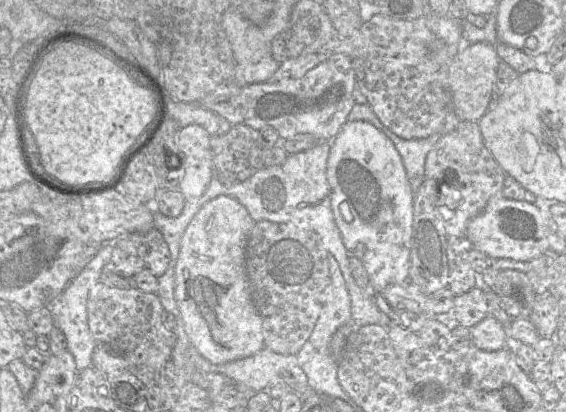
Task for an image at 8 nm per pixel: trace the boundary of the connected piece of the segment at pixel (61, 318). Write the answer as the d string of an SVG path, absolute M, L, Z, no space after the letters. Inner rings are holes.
M113 243L101 245L96 256L71 280L50 306L55 326L65 335L67 350L74 356L78 371L92 366L92 354L98 344L88 324L88 297L92 287L100 280L104 267L111 263L112 252Z

